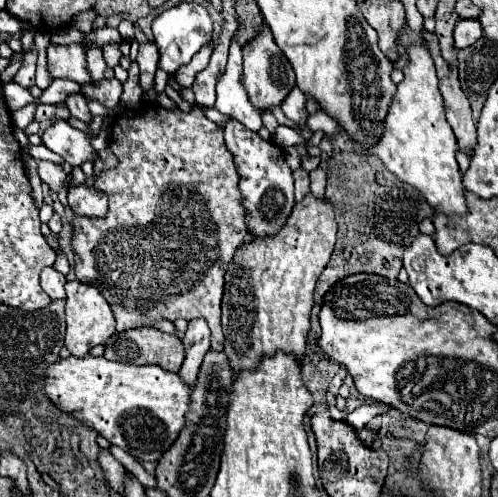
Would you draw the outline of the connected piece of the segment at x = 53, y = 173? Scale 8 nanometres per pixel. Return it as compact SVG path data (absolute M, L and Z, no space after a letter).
M40 160L40 162L38 162L38 172L40 172L42 182L46 182L54 194L58 194L58 192L64 188L66 174L62 172L62 168L60 168L58 164L42 162L42 160Z

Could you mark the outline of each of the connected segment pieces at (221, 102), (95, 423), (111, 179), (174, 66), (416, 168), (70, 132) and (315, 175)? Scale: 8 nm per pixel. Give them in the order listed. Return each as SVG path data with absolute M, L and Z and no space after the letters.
M238 42L230 44L224 76L216 84L216 110L240 120L254 132L262 128L260 114L254 110L254 106L250 106L246 88L242 86L242 48Z
M90 354L84 358L62 358L52 364L46 372L44 392L58 408L72 412L110 444L124 448L142 462L156 462L176 442L192 402L192 388L178 372L168 372L154 364L130 366L110 362Z
M144 102L142 106L144 112L140 110L124 110L122 114L118 114L112 122L112 136L110 136L110 144L108 148L118 156L120 164L112 170L102 170L96 178L94 178L94 188L106 192L110 196L110 208L108 214L104 218L82 218L76 216L74 218L74 262L76 262L76 276L80 282L84 284L92 284L98 286L100 294L108 300L108 304L112 306L114 318L116 318L116 332L126 332L130 328L142 328L142 326L152 326L154 322L160 320L178 320L178 318L200 318L204 316L208 320L208 326L212 330L212 350L222 350L224 346L225 336L222 334L221 326L221 302L222 292L224 292L224 274L228 270L228 264L234 258L234 252L238 246L242 246L248 238L248 230L244 224L244 208L240 204L240 190L238 190L238 180L240 174L234 166L234 154L230 154L230 150L226 150L226 142L224 142L224 130L222 126L218 126L216 122L208 120L204 114L204 106L196 106L192 112L182 112L182 110L162 110L156 104Z
M182 2L174 8L164 10L152 24L152 32L154 32L154 44L158 46L160 52L160 60L158 60L158 68L164 70L166 74L174 74L180 66L188 64L192 60L192 56L206 44L214 42L214 30L212 30L214 22L212 16L208 14L208 10L196 2Z
M422 44L408 48L408 56L410 62L404 68L404 80L398 84L388 108L384 136L378 144L372 146L374 154L398 180L414 186L432 210L448 216L462 216L468 212L468 206L462 186L462 174L456 162L458 142L446 120L434 60Z
M60 120L48 126L42 134L42 144L48 146L58 156L62 156L64 162L70 162L72 166L96 162L100 158L90 144L90 136L70 126L68 120Z
M320 164L316 170L310 172L310 184L312 184L312 194L316 198L324 198L324 188L326 188L326 166Z

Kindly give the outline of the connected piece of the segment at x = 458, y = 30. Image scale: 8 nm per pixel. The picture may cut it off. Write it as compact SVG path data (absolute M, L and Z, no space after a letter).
M460 20L454 28L454 46L466 48L482 38L482 26L478 20Z

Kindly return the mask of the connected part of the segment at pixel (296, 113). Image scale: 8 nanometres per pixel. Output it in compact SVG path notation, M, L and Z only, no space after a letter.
M294 88L288 96L286 96L286 102L282 102L282 112L294 122L294 124L300 124L300 126L304 126L304 122L306 122L306 110L304 110L304 102L306 102L306 96L298 90L298 88Z

